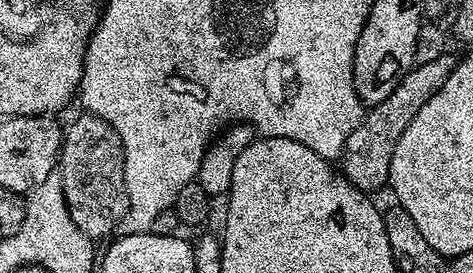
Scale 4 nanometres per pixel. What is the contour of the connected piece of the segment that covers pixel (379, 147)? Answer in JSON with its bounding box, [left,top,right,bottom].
[342,52,457,192]

